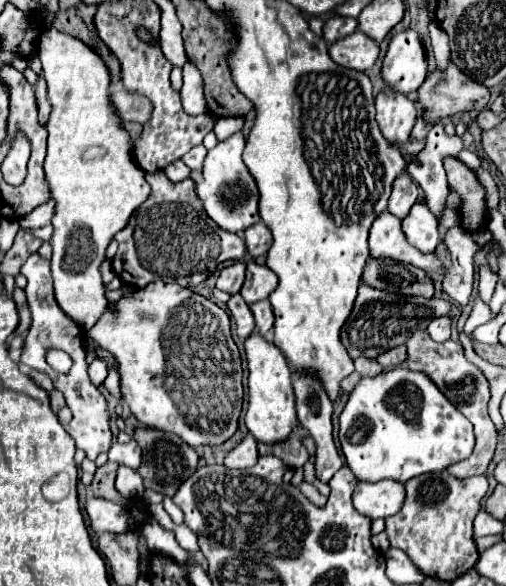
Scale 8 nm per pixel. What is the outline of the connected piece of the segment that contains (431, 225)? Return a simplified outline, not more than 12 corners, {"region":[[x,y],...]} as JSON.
{"region":[[424,203],[402,221],[408,243],[434,253],[440,243],[436,217]]}

